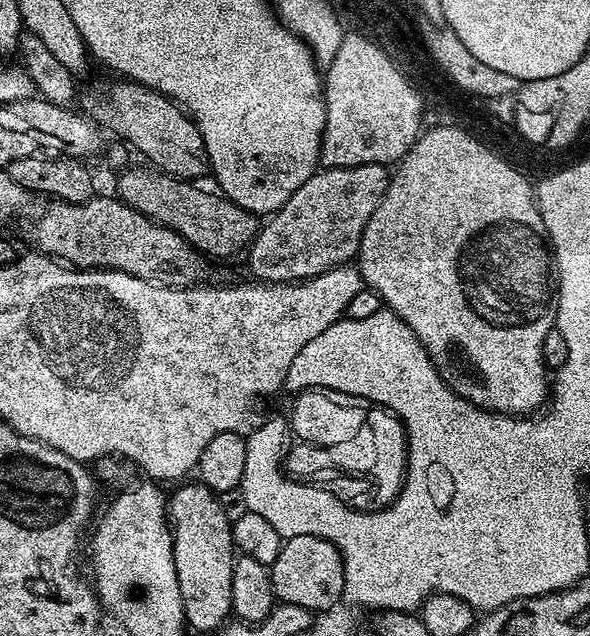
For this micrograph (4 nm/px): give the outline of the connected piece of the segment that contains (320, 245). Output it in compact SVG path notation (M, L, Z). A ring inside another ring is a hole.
M361 165L343 169L319 168L280 207L245 250L251 278L262 283L306 281L338 265L353 262L372 211L390 185L391 174L384 165Z

